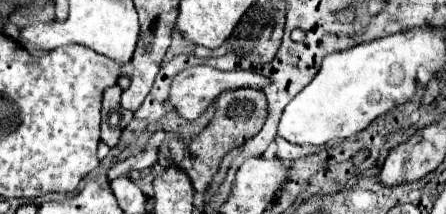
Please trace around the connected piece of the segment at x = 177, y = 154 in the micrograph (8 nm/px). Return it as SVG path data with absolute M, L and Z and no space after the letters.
M256 89L226 91L218 99L218 107L214 111L212 121L200 135L196 135L190 143L184 143L180 137L170 141L172 159L190 177L194 189L198 193L206 193L224 155L236 147L240 147L248 139L252 139L262 129L264 121L266 121L266 95L262 91L256 91Z

